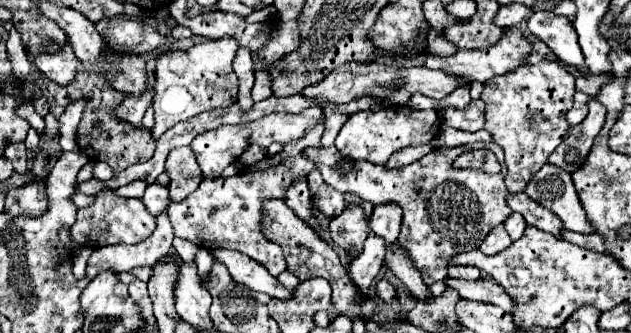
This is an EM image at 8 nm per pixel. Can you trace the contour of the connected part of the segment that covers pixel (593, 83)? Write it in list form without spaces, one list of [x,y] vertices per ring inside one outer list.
[[[568,68],[568,72],[572,72],[572,74],[576,76],[576,88],[578,88],[580,92],[588,94],[588,96],[600,92],[600,88],[612,80],[612,78],[608,78],[608,74],[600,74],[600,76],[590,76],[590,78],[586,78],[586,76],[582,76],[578,70],[574,70],[574,68]]]

